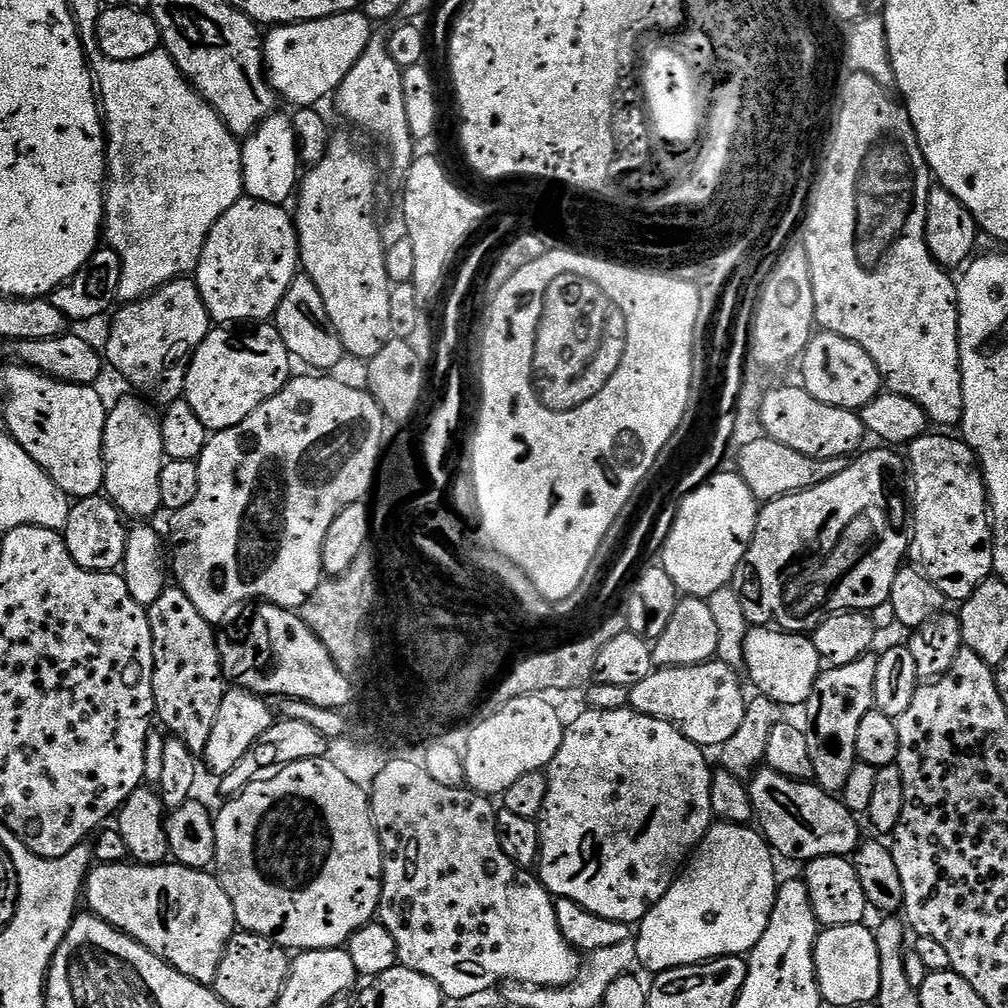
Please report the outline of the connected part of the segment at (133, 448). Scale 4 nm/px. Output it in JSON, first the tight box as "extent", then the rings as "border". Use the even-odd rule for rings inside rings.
{"extent":[103,394,166,522],"border":[[[131,394],[125,400],[120,400],[109,407],[106,426],[104,427],[104,487],[103,495],[111,500],[112,505],[132,522],[148,522],[155,512],[161,511],[162,493],[158,478],[162,478],[162,466],[166,459],[162,430],[160,429],[161,417],[151,412],[153,409],[139,395]]]}

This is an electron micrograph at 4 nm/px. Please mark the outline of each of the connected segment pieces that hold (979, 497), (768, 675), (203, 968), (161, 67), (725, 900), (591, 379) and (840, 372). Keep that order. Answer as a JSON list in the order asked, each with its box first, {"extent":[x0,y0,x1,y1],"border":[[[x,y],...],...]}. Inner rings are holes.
[{"extent":[906,434,993,602],"border":[[[925,434],[919,436],[917,440],[912,441],[906,448],[906,464],[910,469],[910,484],[916,487],[916,493],[911,493],[910,500],[914,505],[914,527],[912,530],[912,547],[911,551],[916,552],[915,563],[921,572],[930,578],[930,582],[934,582],[934,586],[938,586],[938,590],[942,590],[942,594],[948,597],[952,602],[963,602],[970,598],[970,594],[974,594],[974,590],[978,590],[978,586],[982,586],[982,582],[989,579],[993,575],[992,567],[992,521],[990,519],[990,505],[988,502],[988,487],[984,484],[984,474],[979,464],[976,462],[976,455],[970,450],[970,446],[965,444],[963,439],[952,436],[932,436],[933,434]]]},{"extent":[743,626,822,705],"border":[[[772,626],[749,627],[744,643],[743,667],[748,668],[755,691],[774,702],[807,705],[822,671],[822,658],[811,635],[777,630]]]},{"extent":[86,864,238,985],"border":[[[96,864],[89,871],[86,881],[86,900],[87,896],[88,904],[92,907],[89,908],[91,915],[102,918],[119,932],[125,932],[174,970],[199,984],[212,985],[218,974],[218,962],[222,962],[222,954],[238,930],[234,906],[219,879],[211,871],[188,868],[184,864]]]},{"extent":[75,13,245,302],"border":[[[75,13],[76,27],[80,30],[80,41],[84,47],[84,54],[88,57],[88,67],[92,74],[95,87],[98,89],[98,103],[102,109],[104,131],[106,133],[106,151],[108,153],[108,170],[106,173],[106,187],[104,189],[104,226],[106,240],[110,247],[120,256],[120,285],[118,286],[117,301],[131,302],[149,296],[156,289],[168,284],[172,280],[179,280],[195,273],[198,262],[202,258],[202,250],[214,222],[230,210],[245,195],[243,186],[243,154],[241,141],[222,122],[222,118],[213,108],[200,97],[200,93],[189,84],[184,73],[180,71],[174,58],[163,50],[146,54],[146,58],[137,60],[111,60],[102,54],[100,43],[96,37],[97,13]]]},{"extent":[634,823,778,974],"border":[[[713,823],[668,893],[640,921],[634,936],[639,967],[649,968],[649,973],[655,974],[687,964],[702,964],[720,956],[744,956],[751,952],[762,934],[766,934],[776,901],[778,885],[774,870],[778,864],[772,861],[772,856],[773,849],[755,827]]]},{"extent":[532,274,627,412],"border":[[[562,274],[550,282],[546,292],[546,302],[536,335],[532,380],[536,384],[536,395],[550,410],[565,412],[576,409],[582,402],[594,398],[604,389],[606,382],[621,365],[625,354],[627,323],[626,305],[620,304],[617,296],[612,296],[600,280],[592,280],[583,274]]]},{"extent":[799,330,882,410],"border":[[[820,330],[813,335],[808,349],[799,361],[799,368],[804,375],[802,386],[805,390],[814,398],[818,398],[818,402],[826,402],[830,406],[859,410],[865,408],[882,391],[880,371],[878,366],[874,366],[870,354],[866,354],[862,346],[833,332]]]}]

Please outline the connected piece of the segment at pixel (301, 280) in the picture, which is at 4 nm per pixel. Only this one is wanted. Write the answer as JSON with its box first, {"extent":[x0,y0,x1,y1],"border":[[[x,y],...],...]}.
{"extent":[274,274,346,370],"border":[[[298,274],[292,279],[282,302],[276,307],[274,327],[278,330],[282,342],[286,342],[288,353],[299,363],[301,360],[302,363],[309,364],[312,367],[309,369],[332,370],[328,368],[338,367],[340,359],[345,359],[346,353],[342,346],[342,338],[338,338],[334,326],[330,322],[330,314],[326,314],[326,306],[322,306],[322,294],[318,294],[318,286],[314,286],[314,282],[309,276]]]}

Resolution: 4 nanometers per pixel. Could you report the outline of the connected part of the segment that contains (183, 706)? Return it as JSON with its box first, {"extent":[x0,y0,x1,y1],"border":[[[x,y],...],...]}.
{"extent":[147,586,226,754],"border":[[[179,586],[165,587],[164,592],[156,602],[147,607],[150,634],[154,642],[154,702],[155,715],[169,728],[171,735],[181,740],[194,754],[203,754],[206,742],[210,742],[210,734],[214,724],[218,722],[218,710],[222,707],[222,698],[226,691],[224,668],[220,665],[220,646],[218,632],[208,623],[202,614],[198,614],[198,606],[186,598]]]}

